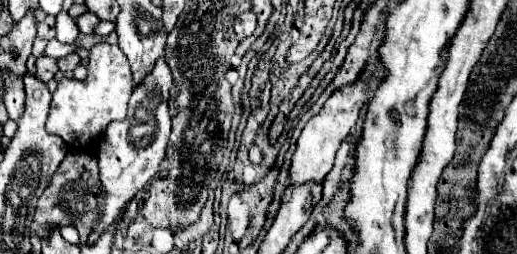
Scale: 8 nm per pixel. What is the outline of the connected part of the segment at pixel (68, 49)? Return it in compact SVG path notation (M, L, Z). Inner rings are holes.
M52 39L52 41L48 43L48 47L46 47L44 55L48 55L48 57L54 57L54 59L60 59L60 57L66 57L66 55L70 55L70 53L76 53L78 49L80 49L80 45L78 45L78 43L64 45L64 43L60 43L60 41Z

